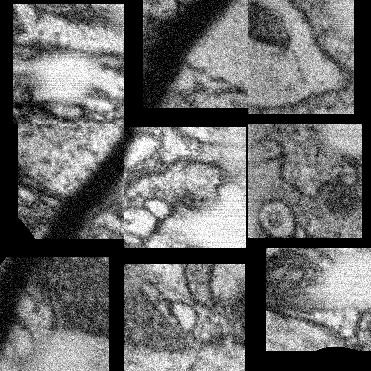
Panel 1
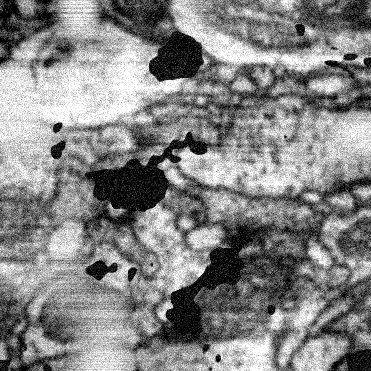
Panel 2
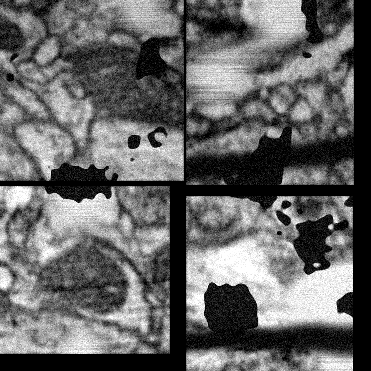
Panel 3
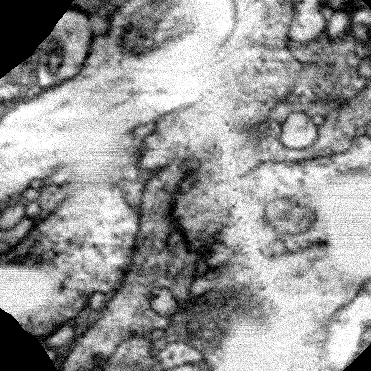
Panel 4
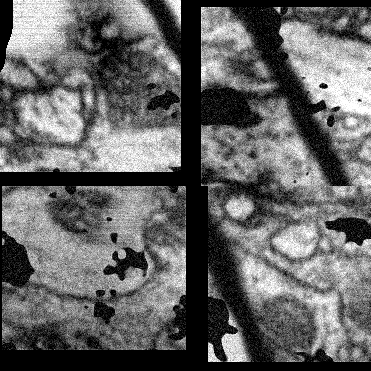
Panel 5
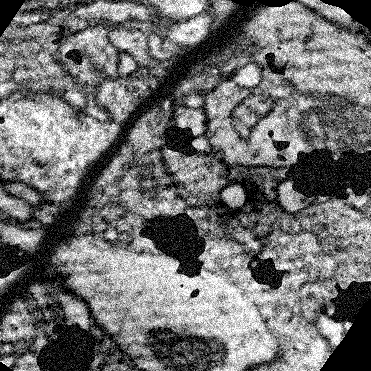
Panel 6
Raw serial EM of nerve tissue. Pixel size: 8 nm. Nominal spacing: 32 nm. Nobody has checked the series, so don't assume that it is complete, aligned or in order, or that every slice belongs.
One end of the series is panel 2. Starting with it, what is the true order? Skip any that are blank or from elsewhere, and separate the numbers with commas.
2, 3, 1, 6, 5, 4

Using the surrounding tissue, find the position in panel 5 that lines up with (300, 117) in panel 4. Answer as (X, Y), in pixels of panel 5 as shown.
(314, 229)

